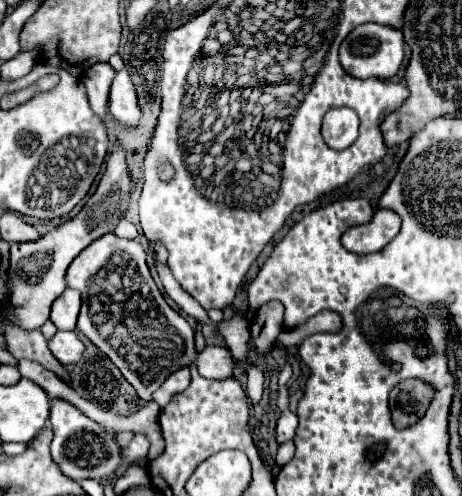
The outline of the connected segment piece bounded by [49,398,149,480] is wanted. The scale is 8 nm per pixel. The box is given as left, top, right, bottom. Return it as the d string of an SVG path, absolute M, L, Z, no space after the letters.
M53 398L51 400L51 426L55 432L55 438L51 442L51 456L59 464L59 468L65 472L65 476L73 480L83 480L83 478L93 478L101 480L107 474L115 472L119 462L125 458L127 462L133 462L137 458L145 458L149 450L149 440L145 434L135 434L133 440L125 450L121 450L115 440L91 418L87 418L79 408L75 408L71 402Z

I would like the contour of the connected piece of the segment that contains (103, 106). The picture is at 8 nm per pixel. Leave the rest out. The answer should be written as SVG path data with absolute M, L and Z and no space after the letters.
M93 64L83 74L83 84L87 88L91 108L101 120L105 120L109 114L109 90L113 76L115 72L109 64Z

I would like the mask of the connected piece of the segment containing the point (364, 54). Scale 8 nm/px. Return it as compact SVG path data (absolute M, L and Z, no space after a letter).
M381 24L359 26L343 40L343 44L339 48L339 58L341 58L343 70L353 78L389 80L401 70L401 66L405 62L403 32L389 28L389 26L381 26Z

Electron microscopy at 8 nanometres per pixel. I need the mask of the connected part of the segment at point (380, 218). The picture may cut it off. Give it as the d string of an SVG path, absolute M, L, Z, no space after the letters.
M377 208L373 220L365 226L353 226L341 237L343 246L356 254L366 255L387 246L401 228L401 218L389 208Z

